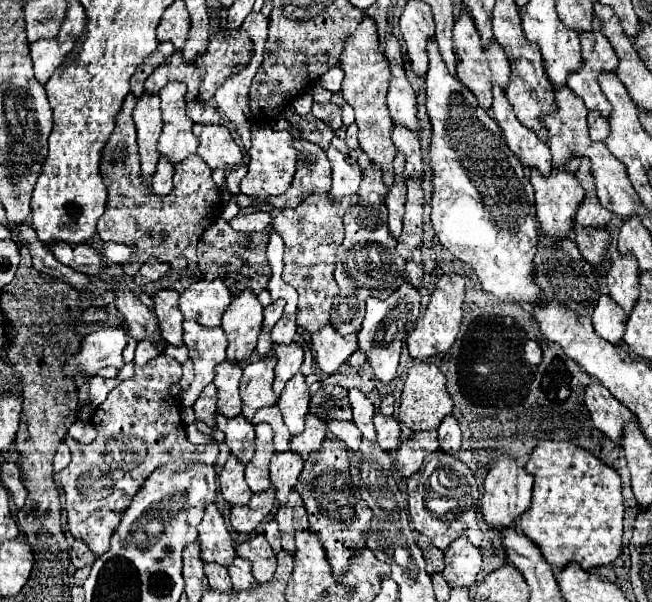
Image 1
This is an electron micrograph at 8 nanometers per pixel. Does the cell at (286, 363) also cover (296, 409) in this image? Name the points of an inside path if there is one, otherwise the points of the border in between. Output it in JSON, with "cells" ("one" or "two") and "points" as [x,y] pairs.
{"cells":"two","points":[[278,397],[285,389],[287,382],[297,372],[300,372]]}

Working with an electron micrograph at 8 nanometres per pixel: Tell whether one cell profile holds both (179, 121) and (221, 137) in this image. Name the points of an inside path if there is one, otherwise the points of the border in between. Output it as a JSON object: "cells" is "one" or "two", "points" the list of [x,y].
{"cells":"two","points":[[194,123],[192,131],[193,134],[195,134],[195,136],[199,138],[199,145],[196,154]]}

